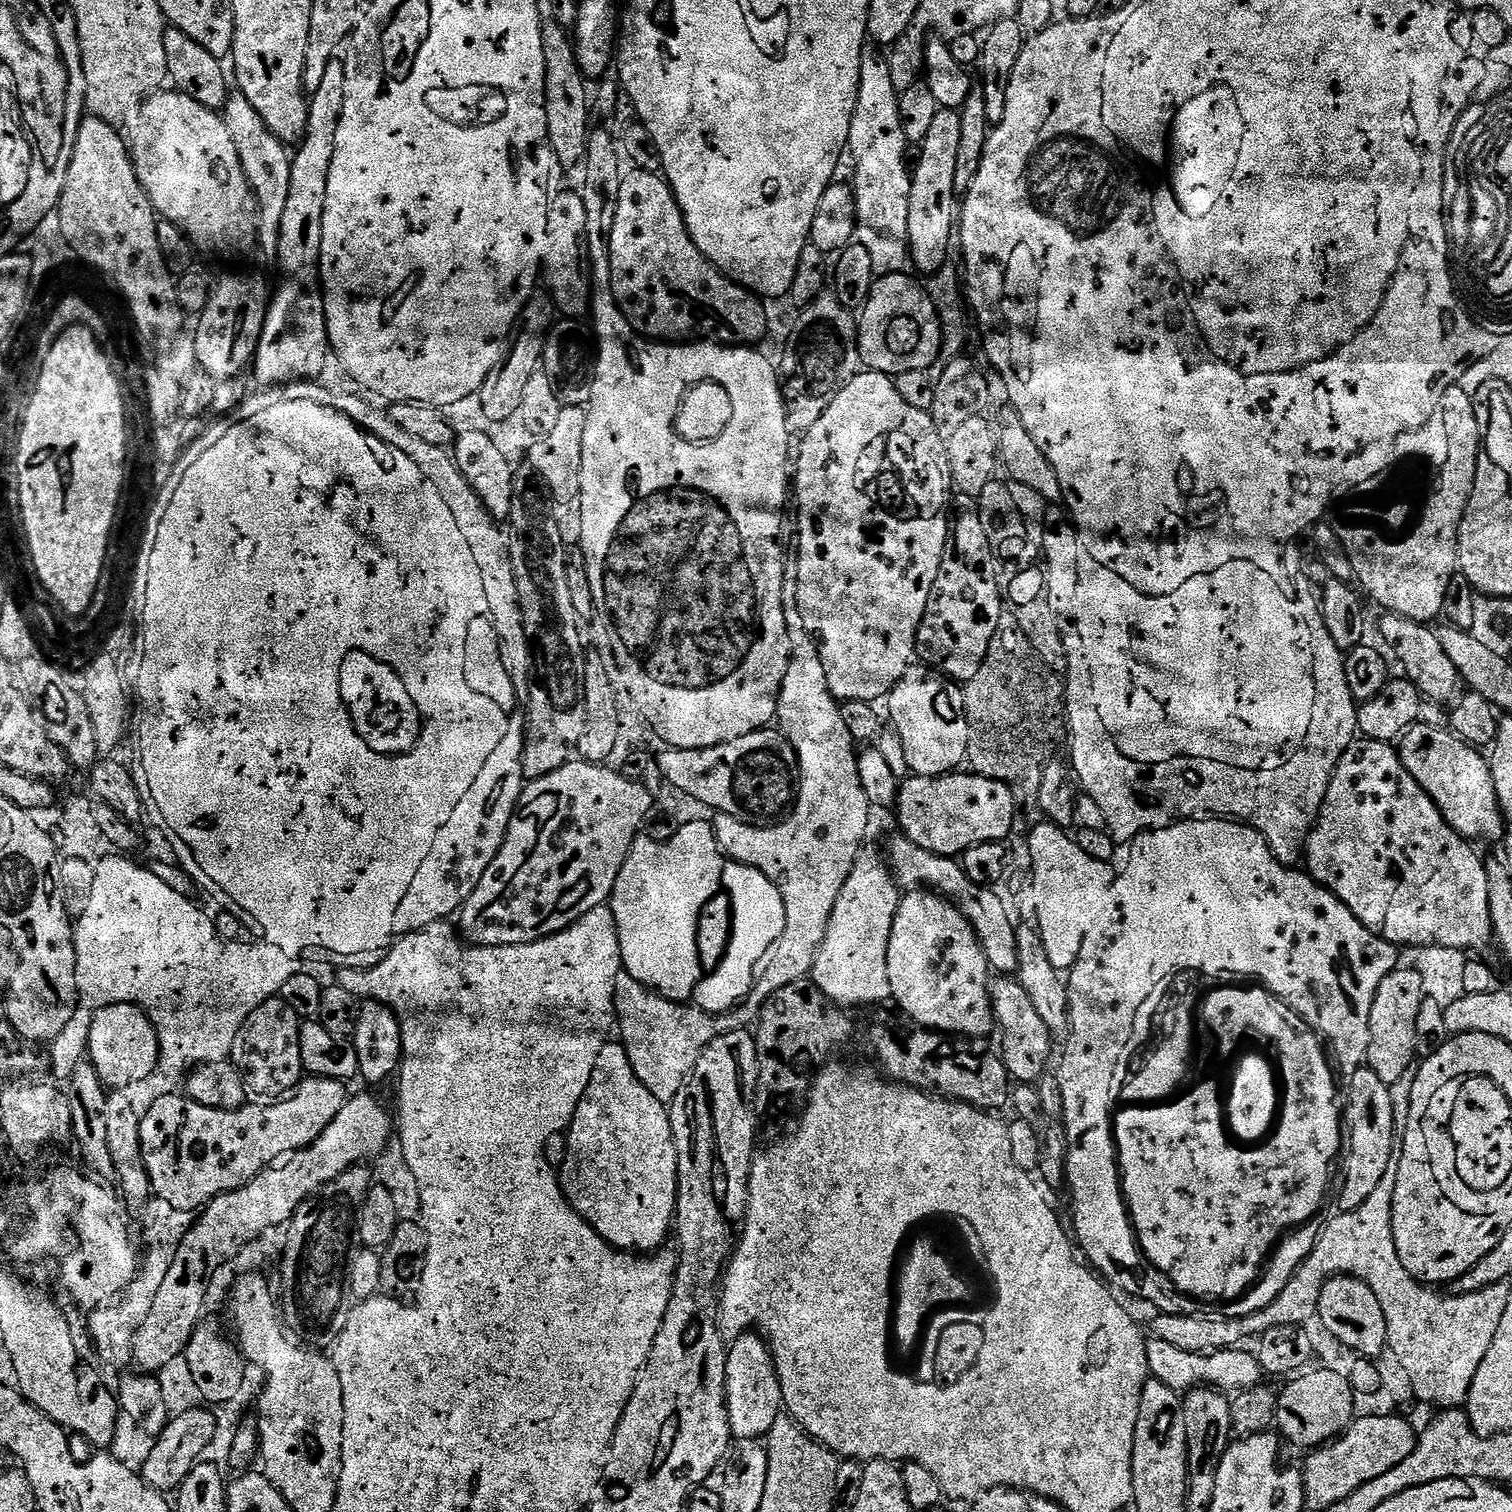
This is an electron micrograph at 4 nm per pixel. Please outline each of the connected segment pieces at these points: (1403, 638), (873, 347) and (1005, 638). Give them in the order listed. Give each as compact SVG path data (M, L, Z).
M1384 614L1380 620L1380 636L1392 647L1397 662L1404 667L1403 675L1415 683L1425 697L1447 705L1457 699L1462 681L1458 670L1454 670L1454 662L1450 662L1446 650L1442 650L1439 635L1428 628L1431 627L1427 623L1407 620L1405 616L1395 614Z
M897 274L894 276L881 276L872 286L872 293L868 296L868 301L864 303L864 307L858 316L858 335L860 337L860 358L865 369L881 372L887 376L895 378L898 374L906 374L906 370L922 370L923 368L931 368L932 363L940 357L940 319L934 310L934 302L930 302L927 291L923 287L920 288L914 281L908 277L908 274Z
M1002 626L994 634L994 638L990 642L990 650L986 650L986 658L982 662L982 670L978 670L978 674L974 674L974 678L970 678L964 685L964 713L968 719L968 754L967 763L972 763L971 771L977 776L985 776L991 780L1000 780L1003 784L1007 784L1009 790L1014 794L1017 805L1021 809L1035 809L1040 802L1040 791L1042 790L1042 774L1046 774L1046 766L1051 760L1057 759L1059 749L1061 750L1064 741L1060 739L1060 731L1066 725L1066 705L1064 702L1064 690L1066 684L1057 673L1052 671L1050 666L1046 666L1046 662L1042 662L1042 658L1032 649L1030 642L1026 638L1026 634L1022 634L1022 630L1015 626Z

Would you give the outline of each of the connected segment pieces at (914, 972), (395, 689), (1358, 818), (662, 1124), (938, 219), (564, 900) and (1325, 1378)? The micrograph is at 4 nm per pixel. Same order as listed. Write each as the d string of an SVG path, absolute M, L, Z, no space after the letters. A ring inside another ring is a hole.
M908 890L901 895L900 905L894 914L894 926L890 930L890 942L888 943L888 973L890 974L891 999L901 1008L907 1019L918 1022L924 1028L933 1028L935 1032L946 1032L953 1036L966 1036L969 1038L988 1038L994 1032L994 1017L992 1015L992 989L990 987L990 967L983 947L972 929L971 922L964 917L963 913L945 895L935 890Z
M360 649L350 651L340 667L339 684L355 728L374 751L394 756L406 755L415 748L423 732L423 720L406 684L391 664Z
M1365 738L1353 740L1332 775L1320 817L1306 845L1306 871L1330 889L1376 936L1397 946L1440 945L1455 950L1480 951L1493 943L1487 878L1481 854L1444 820L1436 803L1406 770L1391 743Z
M609 1042L602 1054L598 1054L590 1086L586 1086L586 1094L582 1094L582 1102L578 1102L578 1110L566 1133L568 1149L558 1175L560 1189L572 1209L613 1248L635 1250L640 1254L655 1253L663 1245L660 1243L670 1236L676 1214L676 1143L669 1109L654 1098L638 1074L634 1074L623 1043Z
M940 108L934 114L929 134L920 149L920 161L915 161L910 190L910 228L908 254L911 263L923 274L931 274L949 263L948 247L954 244L954 229L958 224L958 197L954 190L954 166L958 158L958 142L962 139L959 111Z
M572 761L563 764L553 774L544 775L538 780L527 783L520 793L516 810L512 814L511 822L508 823L508 833L494 858L494 862L490 862L486 874L482 874L482 882L478 882L474 894L470 894L470 898L458 913L458 928L463 939L469 945L481 948L498 946L499 944L529 944L535 940L552 936L556 932L561 932L563 928L569 928L578 918L590 914L590 910L607 905L614 890L614 882L626 862L628 851L632 848L632 842L640 832L638 822L641 820L641 815L648 811L648 802L650 802L648 791L648 789L642 791L640 786L634 786L634 783L630 781L620 780L619 776L614 776L610 772L606 774L604 770L596 770L590 766L575 766Z
M1316 1368L1289 1379L1276 1397L1275 1427L1285 1441L1303 1450L1315 1450L1333 1440L1352 1423L1354 1393L1349 1377L1332 1368ZM1297 1379L1297 1380L1296 1380ZM1288 1439L1288 1440L1287 1440Z

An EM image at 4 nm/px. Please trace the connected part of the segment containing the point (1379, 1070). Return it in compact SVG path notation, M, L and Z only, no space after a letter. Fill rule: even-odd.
M1398 967L1389 976L1382 978L1374 994L1374 1006L1370 1010L1370 1046L1366 1064L1374 1070L1374 1074L1378 1074L1378 1078L1382 1078L1382 1082L1390 1086L1396 1086L1404 1075L1407 1077L1417 1063L1416 1023L1418 1010L1424 999L1426 995L1422 975L1414 969Z

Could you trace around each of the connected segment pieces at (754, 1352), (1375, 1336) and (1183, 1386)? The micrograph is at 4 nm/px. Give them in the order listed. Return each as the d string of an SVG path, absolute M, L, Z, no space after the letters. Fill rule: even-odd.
M749 1330L733 1339L726 1358L726 1406L730 1430L736 1440L758 1440L767 1437L782 1414L782 1386L774 1366L772 1352L763 1336Z
M1347 1274L1329 1276L1320 1291L1316 1316L1324 1323L1325 1330L1334 1339L1341 1340L1346 1347L1353 1348L1353 1353L1361 1357L1376 1358L1380 1351L1385 1351L1388 1335L1382 1306L1374 1290L1370 1290L1370 1286L1359 1280L1357 1276Z
M1149 1339L1147 1341L1147 1345L1148 1345L1148 1371L1150 1373L1151 1379L1157 1380L1158 1382L1162 1382L1166 1386L1170 1386L1173 1390L1181 1394L1187 1393L1189 1390L1193 1388L1199 1388L1201 1386L1215 1388L1225 1394L1235 1394L1235 1393L1241 1392L1243 1388L1251 1388L1261 1383L1260 1376L1262 1377L1262 1369L1261 1369L1259 1361L1257 1360L1257 1357L1252 1354L1250 1354L1250 1356L1247 1356L1246 1353L1240 1352L1244 1350L1237 1350L1235 1347L1230 1347L1223 1350L1213 1350L1205 1354L1203 1352L1190 1352L1188 1351L1187 1347L1184 1347L1181 1345L1179 1348L1178 1345L1171 1344L1171 1342L1168 1340L1152 1340L1152 1339Z

